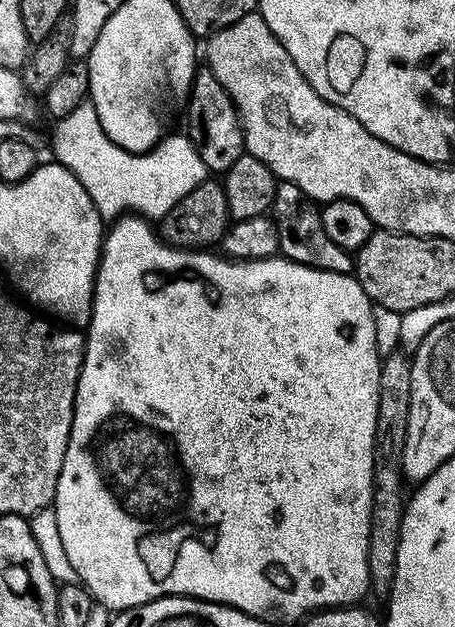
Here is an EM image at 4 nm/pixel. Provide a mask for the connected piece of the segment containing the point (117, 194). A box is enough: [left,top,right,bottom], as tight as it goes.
[53,102,208,218]

